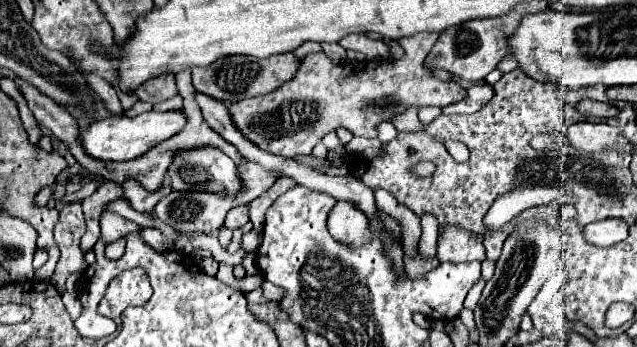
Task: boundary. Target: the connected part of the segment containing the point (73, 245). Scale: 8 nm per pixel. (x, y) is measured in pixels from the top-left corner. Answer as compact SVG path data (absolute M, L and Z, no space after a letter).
M80 202L66 204L60 210L60 220L54 226L54 240L60 248L60 260L50 278L60 294L66 290L64 288L66 278L70 274L80 274L86 268L84 254L80 250L80 238L84 232L86 232L86 224L82 214L82 204Z

